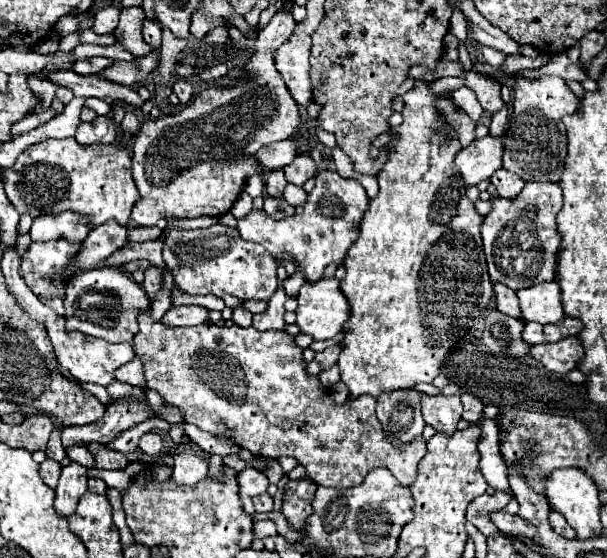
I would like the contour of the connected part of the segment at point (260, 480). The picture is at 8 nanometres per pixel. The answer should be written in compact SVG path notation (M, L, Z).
M244 469L238 473L238 485L240 485L240 499L244 505L244 511L248 515L254 515L256 509L252 505L252 495L266 493L266 489L268 489L266 475L256 469Z

